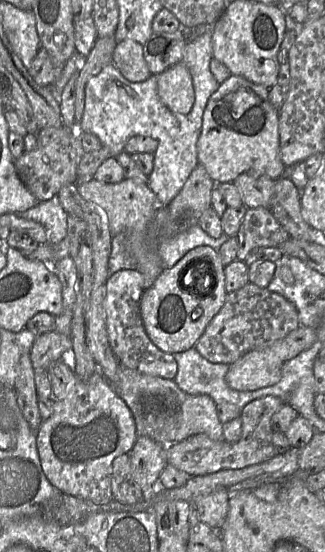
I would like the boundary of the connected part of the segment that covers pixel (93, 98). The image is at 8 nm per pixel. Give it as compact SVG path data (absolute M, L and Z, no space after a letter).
M211 30L190 40L184 49L182 63L190 71L195 91L195 102L188 115L174 114L161 102L157 91L158 75L152 74L143 82L131 82L121 74L113 63L110 63L98 75L91 77L86 84L84 111L79 128L84 133L91 133L97 136L102 146L106 147L114 158L123 152L125 144L133 136L147 136L157 141L157 149L154 153L154 167L152 173L148 176L148 186L155 194L160 206L166 206L179 194L191 173L199 164L197 142L201 134L204 110L210 96L220 86L210 71L212 58Z

